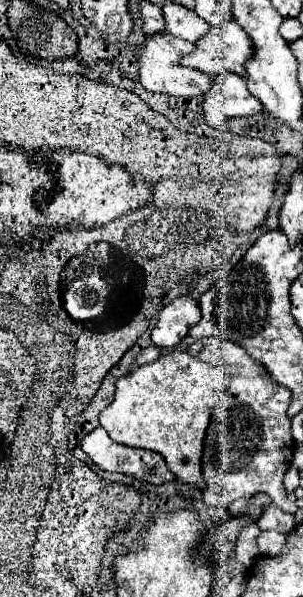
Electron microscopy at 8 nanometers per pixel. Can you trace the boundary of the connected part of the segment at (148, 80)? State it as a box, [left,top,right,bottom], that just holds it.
[138,33,212,97]

